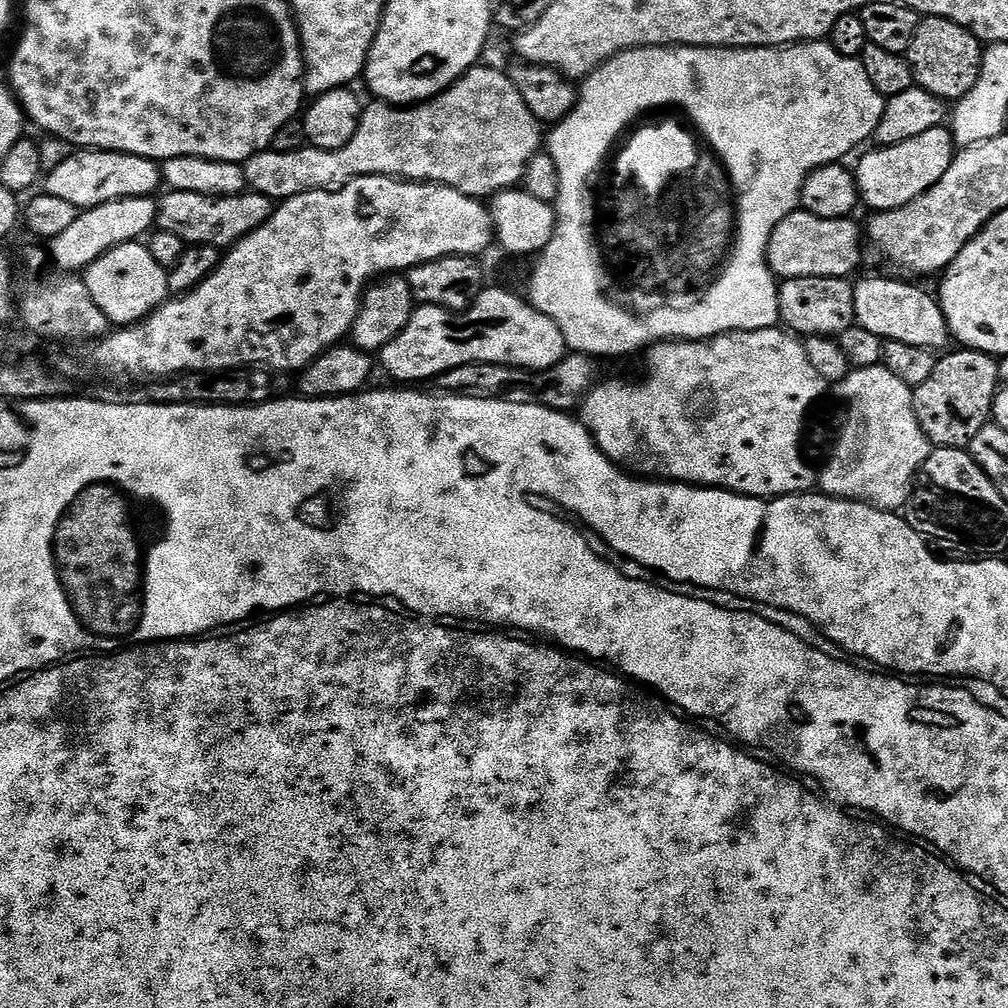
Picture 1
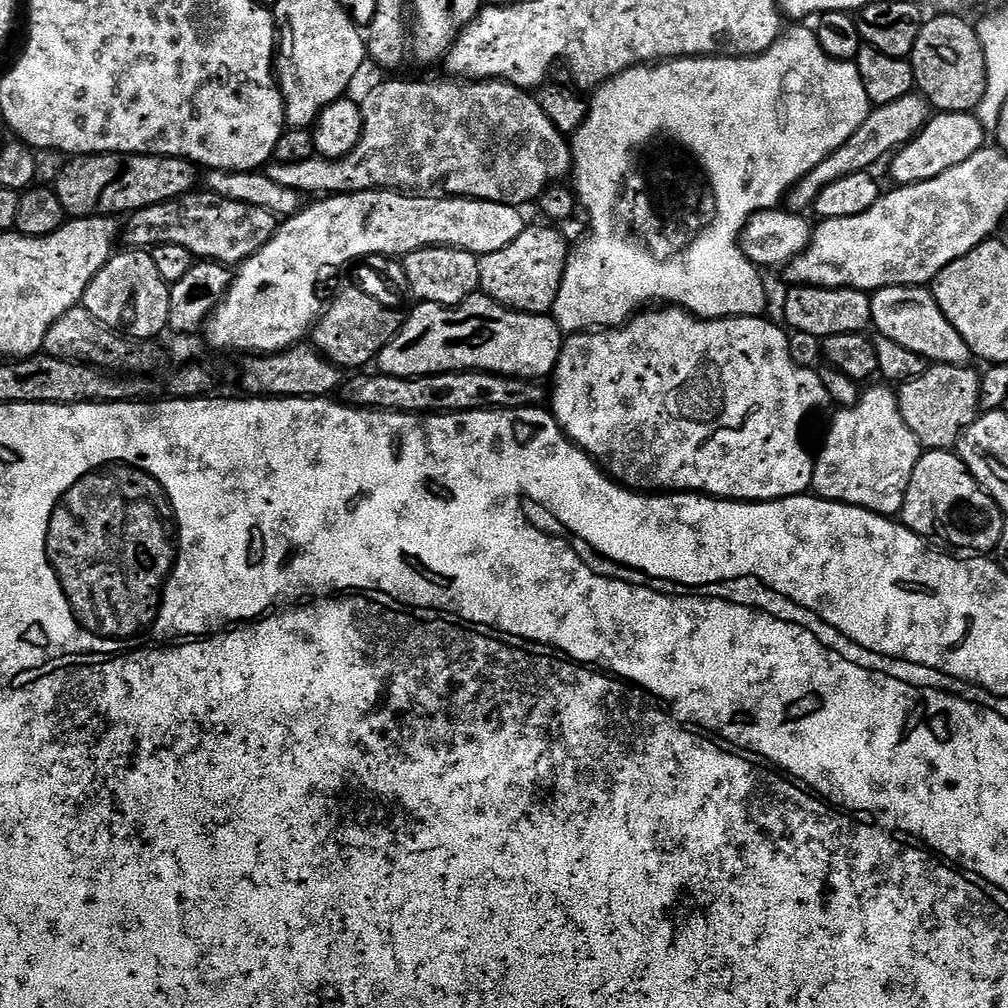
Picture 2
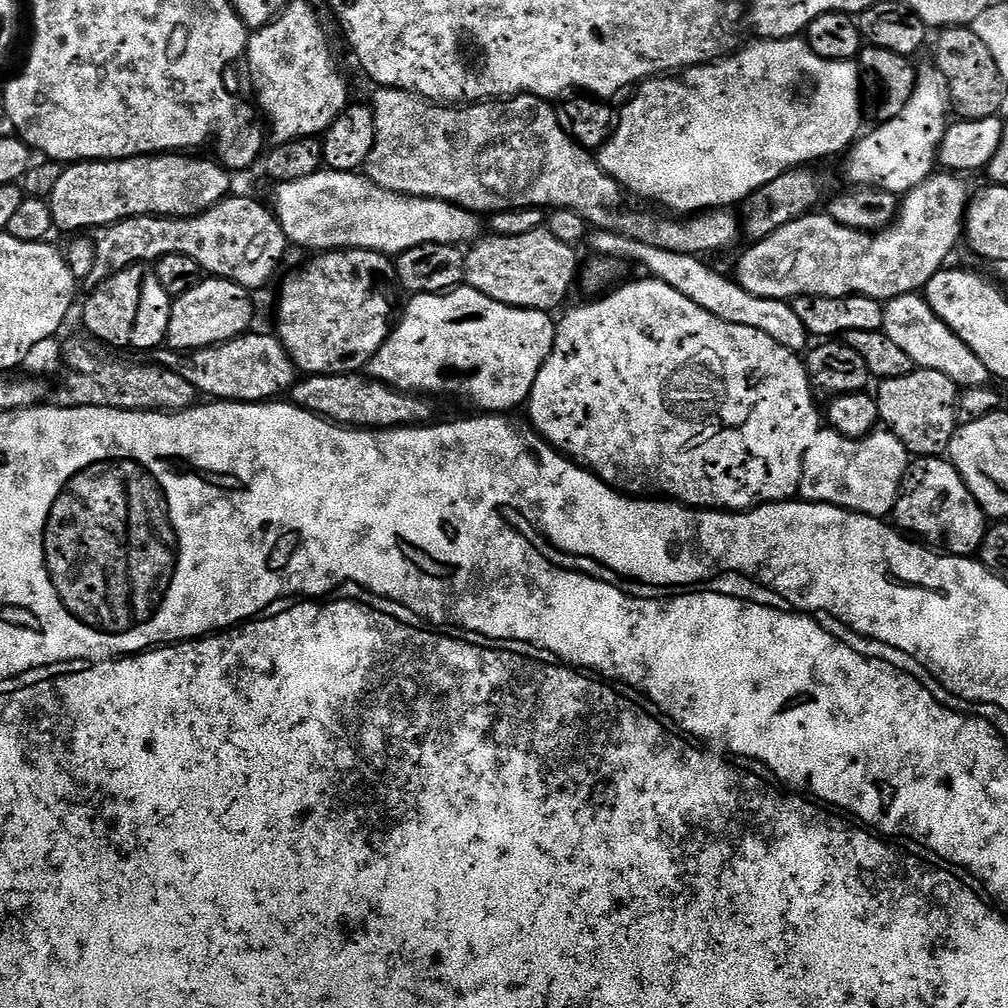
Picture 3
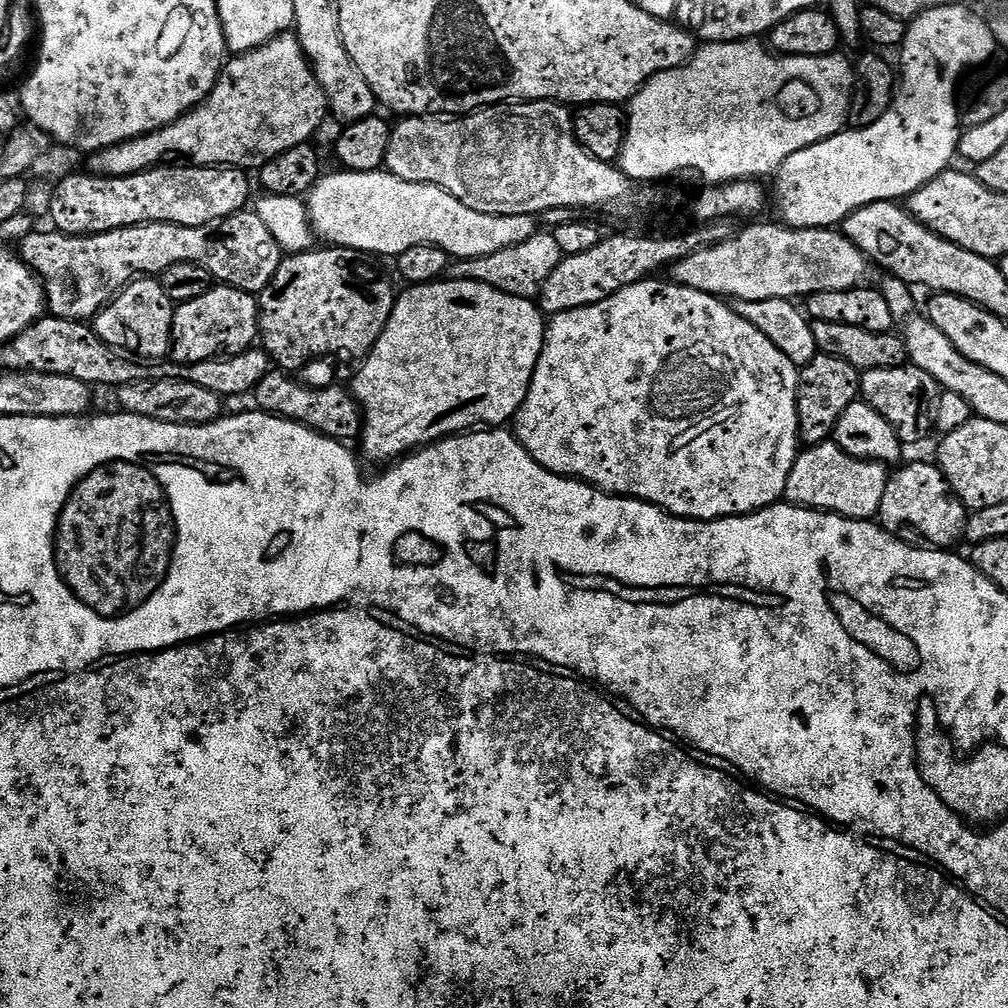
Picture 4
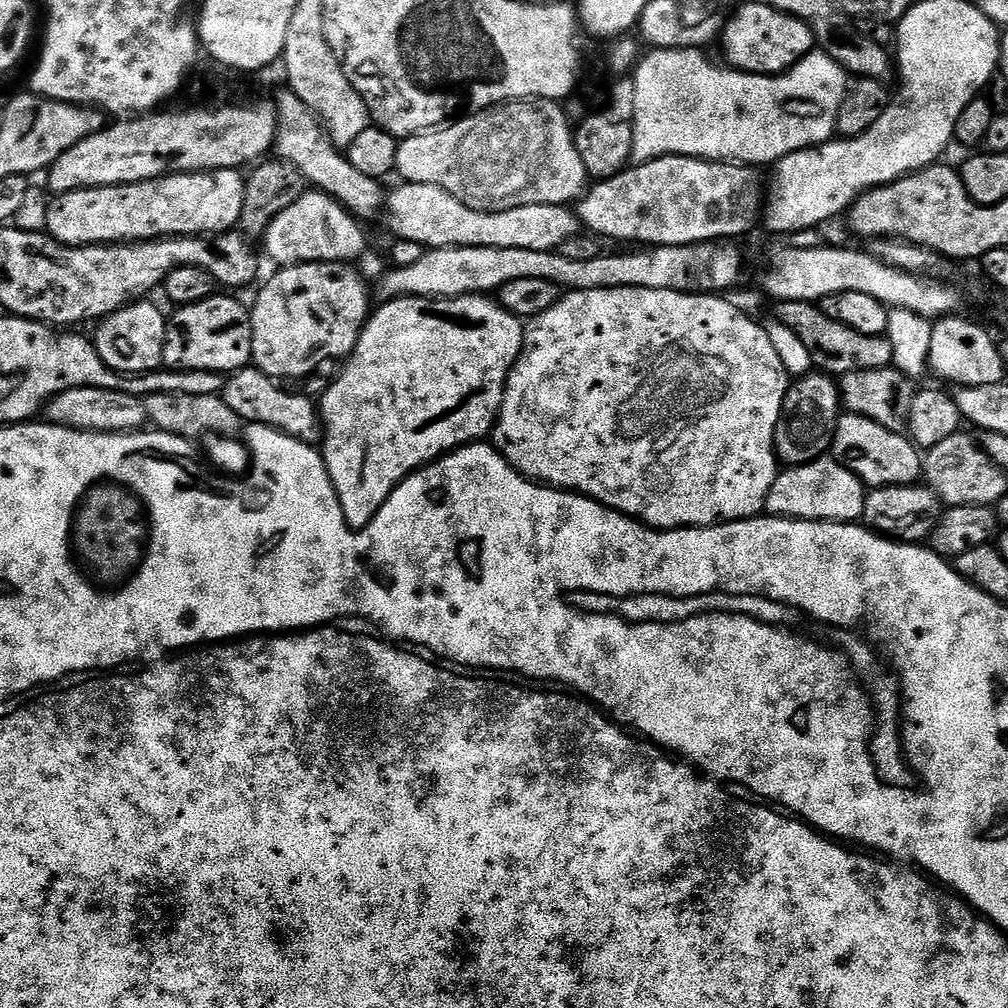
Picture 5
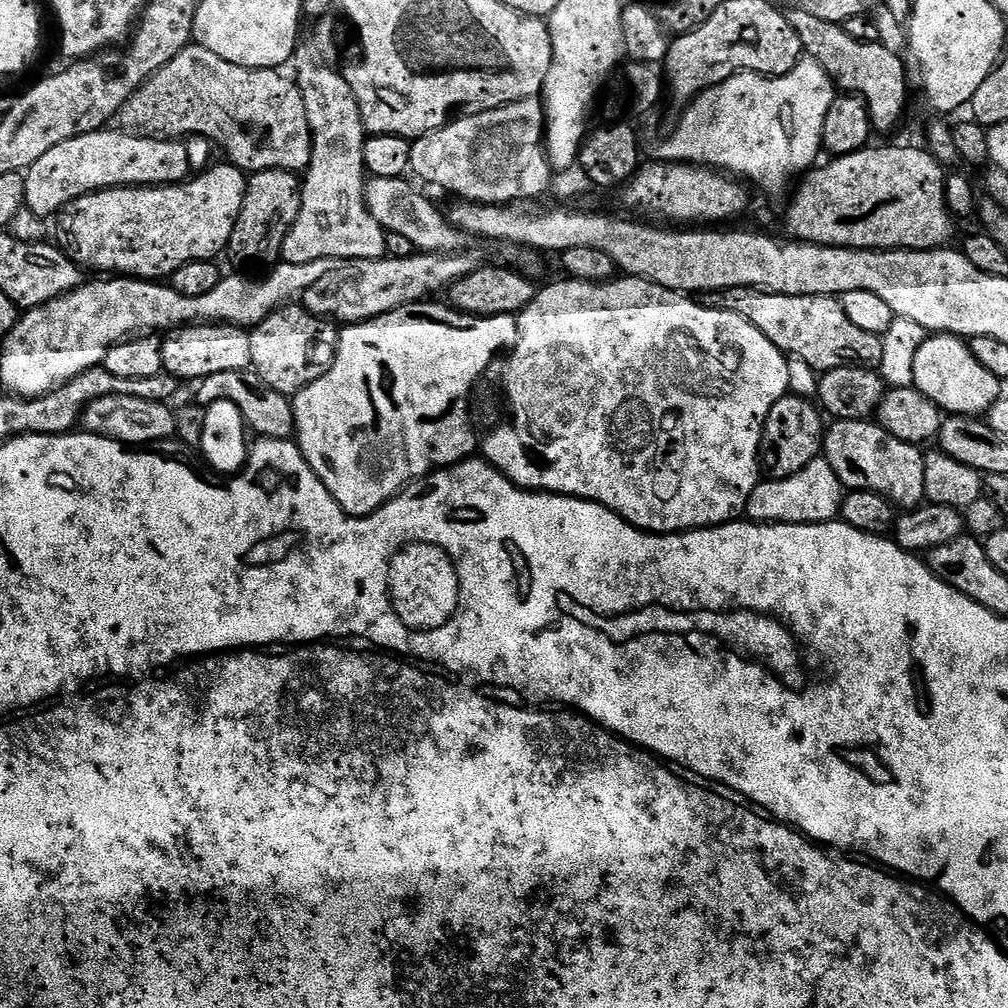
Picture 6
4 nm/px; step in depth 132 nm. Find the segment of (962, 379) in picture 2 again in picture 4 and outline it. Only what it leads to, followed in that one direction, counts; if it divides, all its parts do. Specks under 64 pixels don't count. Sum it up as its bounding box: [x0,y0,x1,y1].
[860,362,942,445]

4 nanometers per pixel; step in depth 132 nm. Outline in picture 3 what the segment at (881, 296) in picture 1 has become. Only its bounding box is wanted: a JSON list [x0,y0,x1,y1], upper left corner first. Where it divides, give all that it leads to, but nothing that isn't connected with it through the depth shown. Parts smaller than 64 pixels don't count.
[882,295,989,388]

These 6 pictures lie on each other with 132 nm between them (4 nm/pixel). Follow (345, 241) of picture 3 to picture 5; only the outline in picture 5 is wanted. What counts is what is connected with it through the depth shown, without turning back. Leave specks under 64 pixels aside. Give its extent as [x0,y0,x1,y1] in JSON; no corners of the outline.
[386,184,581,250]

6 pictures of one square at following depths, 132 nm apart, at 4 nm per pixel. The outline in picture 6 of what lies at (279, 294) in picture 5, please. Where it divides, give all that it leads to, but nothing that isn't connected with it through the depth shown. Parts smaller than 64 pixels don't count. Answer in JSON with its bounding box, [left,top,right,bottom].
[250,302,338,398]

